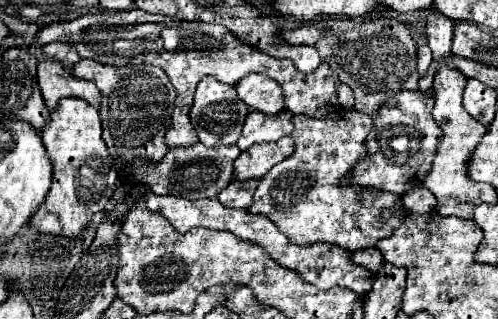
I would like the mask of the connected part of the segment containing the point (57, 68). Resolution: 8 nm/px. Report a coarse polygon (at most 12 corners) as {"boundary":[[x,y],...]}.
{"boundary":[[56,60],[38,62],[38,86],[48,110],[60,98],[96,108],[98,88],[74,78]]}

